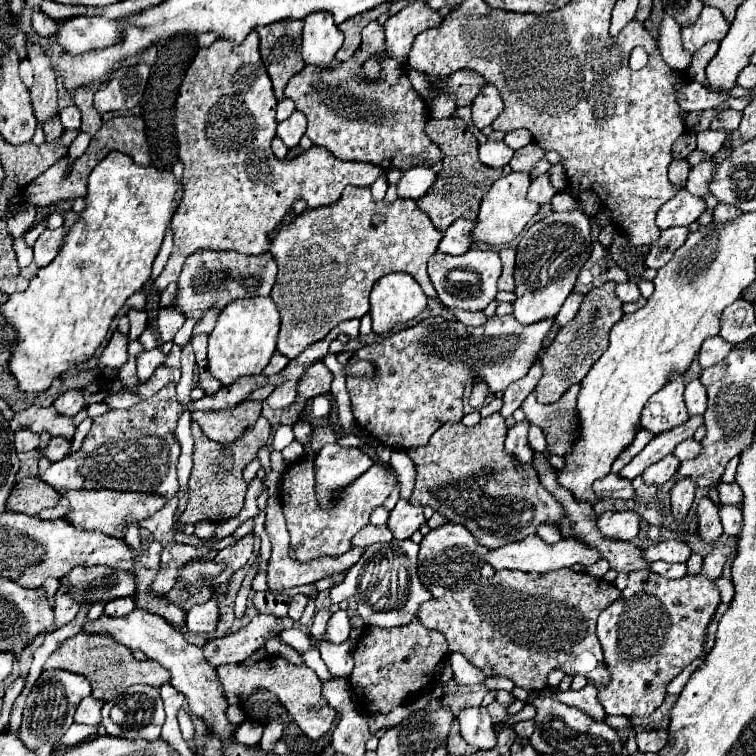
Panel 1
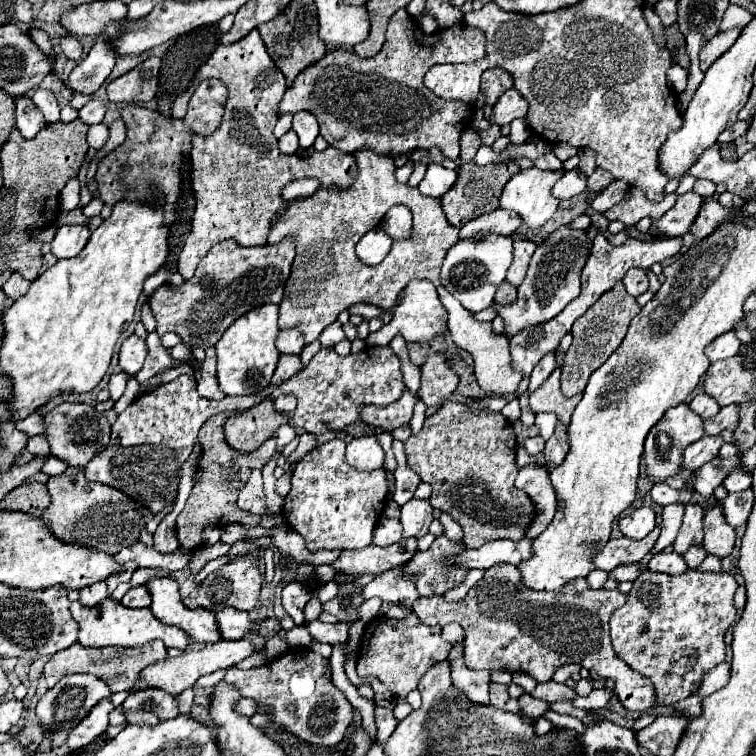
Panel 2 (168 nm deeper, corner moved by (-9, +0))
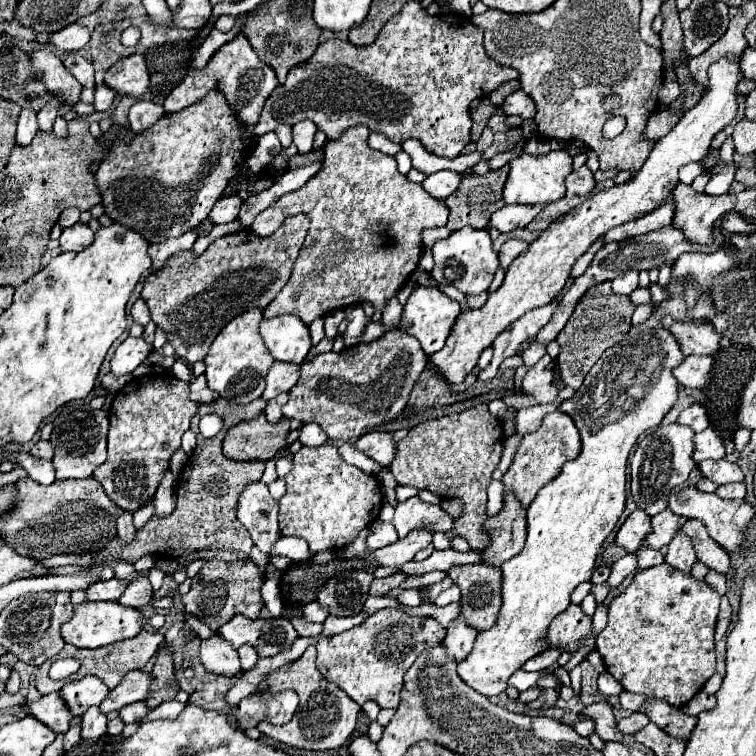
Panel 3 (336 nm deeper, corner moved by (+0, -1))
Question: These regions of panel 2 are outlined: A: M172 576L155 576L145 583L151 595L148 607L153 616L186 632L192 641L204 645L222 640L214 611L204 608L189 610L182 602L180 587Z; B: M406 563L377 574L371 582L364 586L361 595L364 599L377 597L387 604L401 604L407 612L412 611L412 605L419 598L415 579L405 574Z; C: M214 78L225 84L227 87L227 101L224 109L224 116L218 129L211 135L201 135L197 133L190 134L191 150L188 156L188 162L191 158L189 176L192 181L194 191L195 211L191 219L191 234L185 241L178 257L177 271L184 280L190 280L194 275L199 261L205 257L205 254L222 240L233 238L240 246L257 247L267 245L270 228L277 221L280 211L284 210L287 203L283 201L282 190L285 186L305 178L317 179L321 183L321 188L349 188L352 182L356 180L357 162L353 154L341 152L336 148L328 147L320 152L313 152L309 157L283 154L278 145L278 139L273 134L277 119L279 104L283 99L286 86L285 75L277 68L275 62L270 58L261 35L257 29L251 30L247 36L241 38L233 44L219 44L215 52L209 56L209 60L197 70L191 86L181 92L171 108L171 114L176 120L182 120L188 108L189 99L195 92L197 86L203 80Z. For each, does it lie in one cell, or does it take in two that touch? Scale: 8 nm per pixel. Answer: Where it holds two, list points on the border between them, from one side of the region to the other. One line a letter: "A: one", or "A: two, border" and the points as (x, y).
A: one
B: one
C: one

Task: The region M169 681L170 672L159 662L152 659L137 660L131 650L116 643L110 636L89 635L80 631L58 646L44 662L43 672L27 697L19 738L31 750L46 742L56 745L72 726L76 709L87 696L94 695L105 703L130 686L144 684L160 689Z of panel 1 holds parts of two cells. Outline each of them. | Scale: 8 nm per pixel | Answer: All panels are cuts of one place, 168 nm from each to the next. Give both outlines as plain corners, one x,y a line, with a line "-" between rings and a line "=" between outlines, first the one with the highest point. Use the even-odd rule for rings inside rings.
81,631
50,654
43,664
43,670
64,670
85,676
91,684
93,695
104,703
116,698
130,686
144,684
160,689
170,681
170,672
159,662
152,659
137,660
131,650
116,643
110,636
89,635
=
43,670
32,687
23,710
18,735
24,746
33,750
46,742
56,745
72,726
80,702
90,695
93,695
91,684
85,676
64,670

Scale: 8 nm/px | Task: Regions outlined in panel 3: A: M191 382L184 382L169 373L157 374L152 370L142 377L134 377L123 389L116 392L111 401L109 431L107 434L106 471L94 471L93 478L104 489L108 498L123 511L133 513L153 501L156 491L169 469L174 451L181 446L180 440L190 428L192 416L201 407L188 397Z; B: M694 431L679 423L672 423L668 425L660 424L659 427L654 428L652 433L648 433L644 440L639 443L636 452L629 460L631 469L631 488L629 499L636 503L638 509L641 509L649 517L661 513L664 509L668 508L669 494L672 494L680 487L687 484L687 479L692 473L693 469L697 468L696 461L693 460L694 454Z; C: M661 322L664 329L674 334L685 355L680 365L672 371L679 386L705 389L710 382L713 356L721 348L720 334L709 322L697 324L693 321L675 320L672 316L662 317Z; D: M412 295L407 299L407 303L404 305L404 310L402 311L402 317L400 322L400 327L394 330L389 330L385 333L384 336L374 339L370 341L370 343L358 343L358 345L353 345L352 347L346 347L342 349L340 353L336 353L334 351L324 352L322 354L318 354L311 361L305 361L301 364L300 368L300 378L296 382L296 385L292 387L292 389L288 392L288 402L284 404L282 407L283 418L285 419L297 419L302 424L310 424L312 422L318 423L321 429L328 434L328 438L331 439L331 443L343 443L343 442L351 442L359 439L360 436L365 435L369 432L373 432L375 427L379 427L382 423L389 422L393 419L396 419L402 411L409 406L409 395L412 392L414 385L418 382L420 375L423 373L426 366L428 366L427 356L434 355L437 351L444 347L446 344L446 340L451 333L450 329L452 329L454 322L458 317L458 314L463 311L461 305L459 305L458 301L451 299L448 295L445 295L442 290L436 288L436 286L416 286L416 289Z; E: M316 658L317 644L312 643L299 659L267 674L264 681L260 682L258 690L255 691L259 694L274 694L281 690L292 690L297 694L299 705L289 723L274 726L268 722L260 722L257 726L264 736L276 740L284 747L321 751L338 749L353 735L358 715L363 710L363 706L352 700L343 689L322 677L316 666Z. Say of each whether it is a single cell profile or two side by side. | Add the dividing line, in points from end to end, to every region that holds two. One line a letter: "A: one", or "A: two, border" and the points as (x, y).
A: one
B: one
C: two, border (685, 356), (688, 354), (712, 356)
D: two, border (399, 327), (401, 330), (410, 333), (427, 355)
E: one

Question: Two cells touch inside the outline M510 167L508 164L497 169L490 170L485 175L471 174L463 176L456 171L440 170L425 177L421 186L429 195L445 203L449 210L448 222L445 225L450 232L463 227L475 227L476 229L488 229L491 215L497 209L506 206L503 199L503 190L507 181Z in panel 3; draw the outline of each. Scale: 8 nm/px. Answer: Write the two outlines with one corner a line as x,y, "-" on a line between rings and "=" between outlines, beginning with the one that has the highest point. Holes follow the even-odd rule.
506,164
496,171
488,171
485,175
471,174
462,176
462,182
455,193
452,193
446,200
443,200
449,210
448,222
445,227
450,232
467,226
475,227
476,229
488,229
491,215
497,209
506,206
503,199
503,190
509,172
510,167
=
440,170
425,177
425,181
421,186
429,195
435,199
446,200
449,195
455,193
456,189
462,182
463,174
456,171

